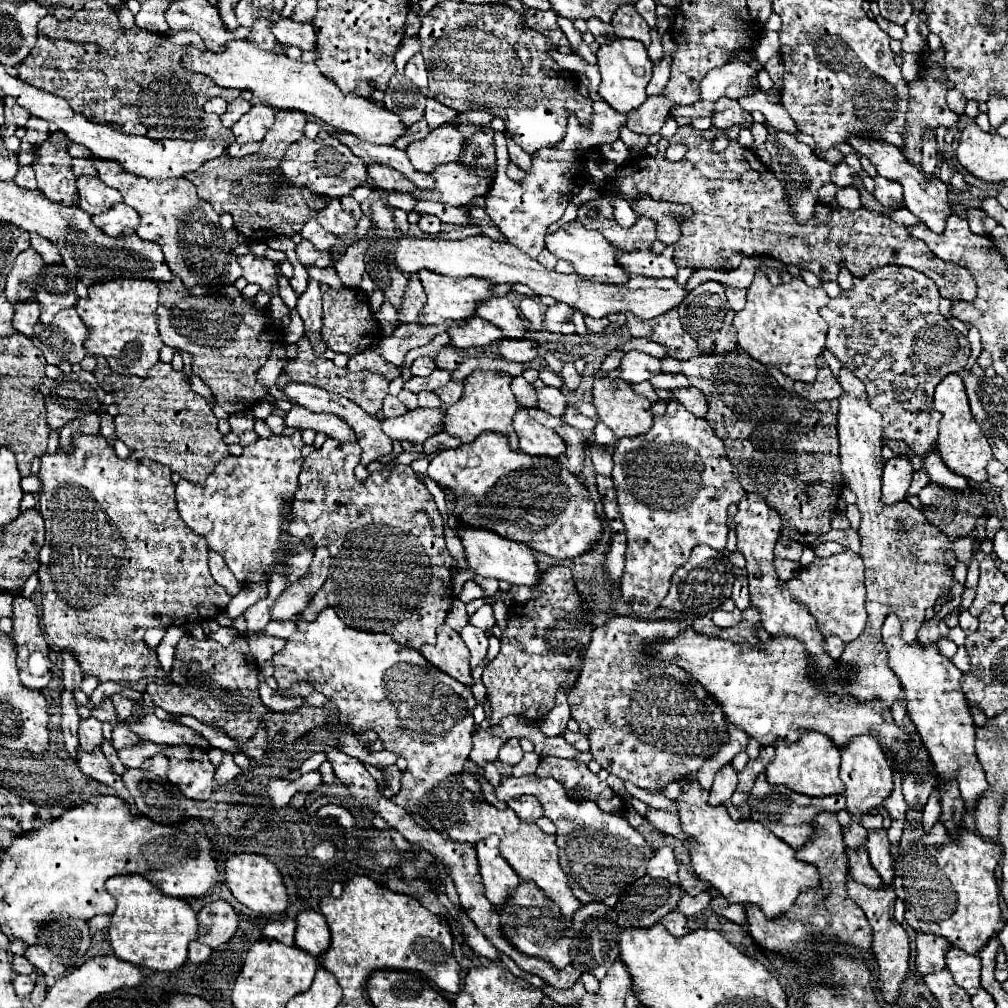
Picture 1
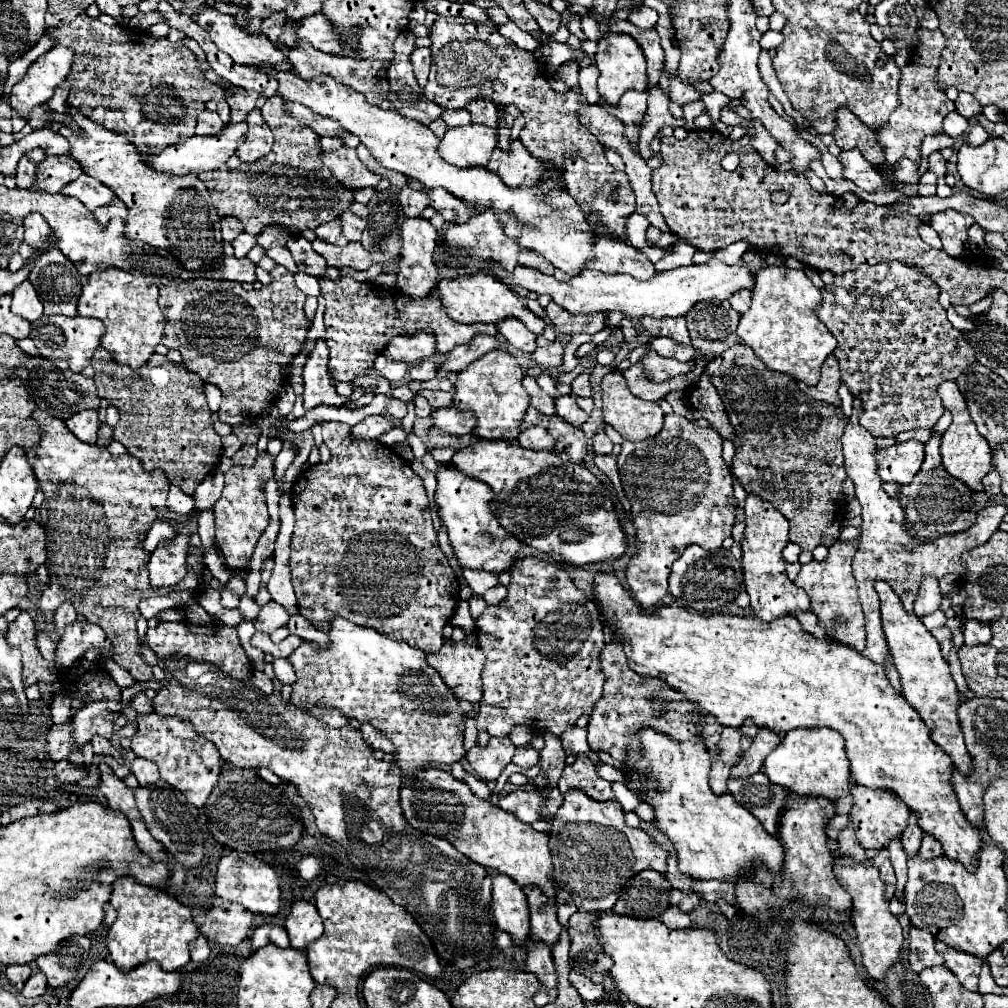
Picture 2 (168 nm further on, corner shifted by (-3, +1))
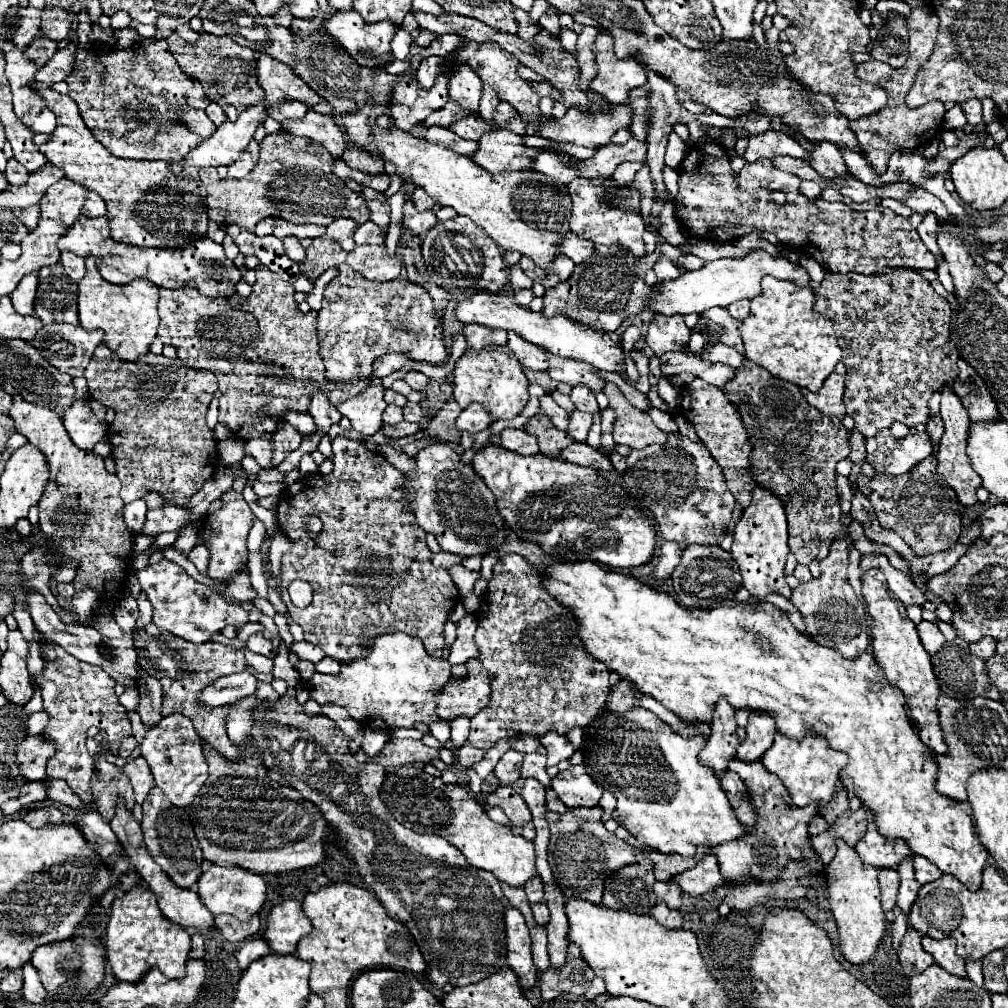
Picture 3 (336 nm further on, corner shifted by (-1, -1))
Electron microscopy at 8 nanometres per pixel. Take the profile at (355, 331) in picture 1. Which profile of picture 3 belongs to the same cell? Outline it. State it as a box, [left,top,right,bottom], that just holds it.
[319,265,449,383]

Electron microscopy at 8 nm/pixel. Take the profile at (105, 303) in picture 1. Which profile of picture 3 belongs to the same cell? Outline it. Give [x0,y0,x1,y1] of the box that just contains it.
[79,257,159,361]

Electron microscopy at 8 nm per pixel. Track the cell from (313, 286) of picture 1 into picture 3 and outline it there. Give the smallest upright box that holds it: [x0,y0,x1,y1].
[309,389,341,433]

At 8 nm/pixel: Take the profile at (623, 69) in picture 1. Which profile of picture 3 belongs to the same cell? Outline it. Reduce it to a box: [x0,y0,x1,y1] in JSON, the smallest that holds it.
[591,33,647,105]

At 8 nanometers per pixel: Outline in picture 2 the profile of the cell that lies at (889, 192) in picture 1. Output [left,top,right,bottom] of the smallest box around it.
[837,149,891,193]

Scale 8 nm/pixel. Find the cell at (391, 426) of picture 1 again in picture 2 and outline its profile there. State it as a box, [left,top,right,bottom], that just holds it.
[433,407,475,435]

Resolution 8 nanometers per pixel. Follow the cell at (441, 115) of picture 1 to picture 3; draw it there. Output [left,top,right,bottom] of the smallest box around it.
[449,113,491,141]

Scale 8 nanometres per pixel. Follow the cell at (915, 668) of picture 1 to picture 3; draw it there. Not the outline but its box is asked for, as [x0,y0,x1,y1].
[861,569,947,755]

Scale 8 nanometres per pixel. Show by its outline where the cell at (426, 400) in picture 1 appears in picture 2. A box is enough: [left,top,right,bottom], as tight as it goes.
[415,395,431,417]

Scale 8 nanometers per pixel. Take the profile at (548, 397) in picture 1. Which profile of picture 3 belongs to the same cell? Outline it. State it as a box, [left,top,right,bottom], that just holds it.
[569,409,593,441]

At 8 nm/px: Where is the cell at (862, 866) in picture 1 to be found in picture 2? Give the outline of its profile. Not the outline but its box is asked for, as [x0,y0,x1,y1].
[839,825,867,859]

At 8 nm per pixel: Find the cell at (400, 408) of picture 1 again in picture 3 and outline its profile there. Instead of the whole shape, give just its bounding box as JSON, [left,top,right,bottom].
[383,405,403,425]

